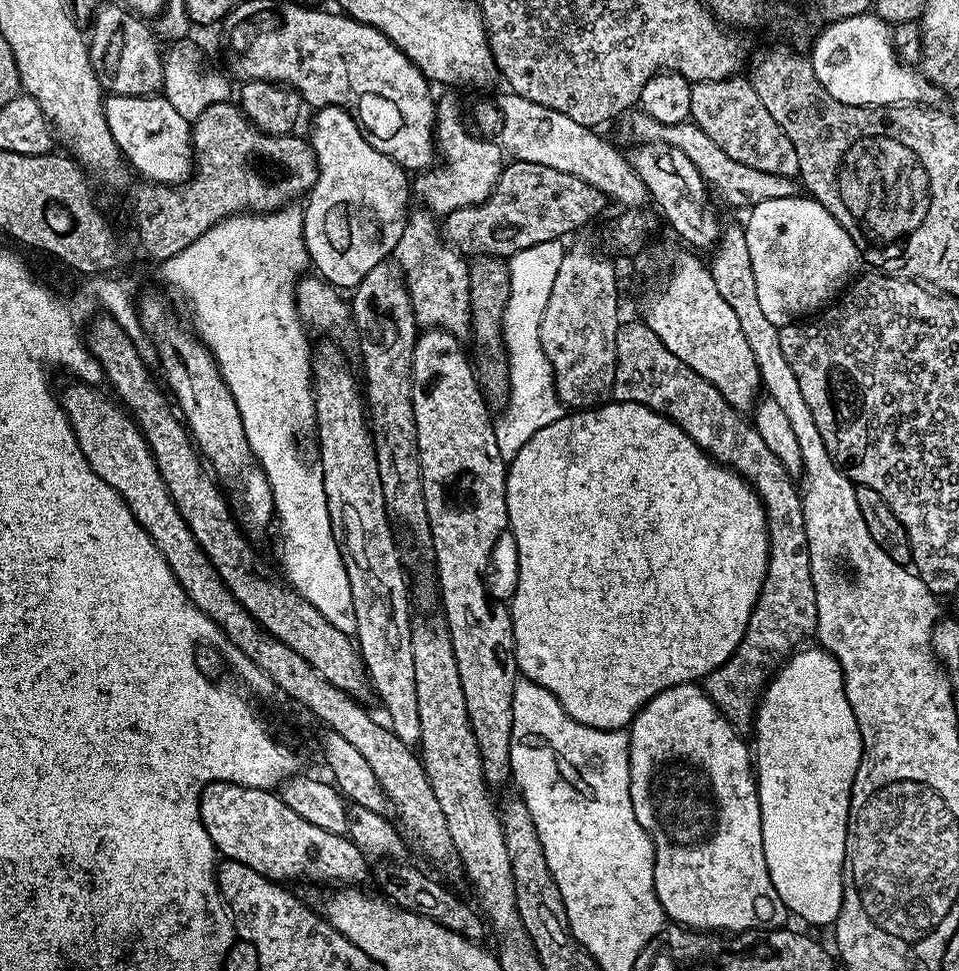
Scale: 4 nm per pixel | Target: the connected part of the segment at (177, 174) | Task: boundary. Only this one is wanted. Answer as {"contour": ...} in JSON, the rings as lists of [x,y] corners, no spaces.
{"contour":[[[105,95],[106,126],[114,134],[120,155],[139,172],[141,179],[155,184],[182,184],[194,170],[191,123],[163,95],[130,97]]]}

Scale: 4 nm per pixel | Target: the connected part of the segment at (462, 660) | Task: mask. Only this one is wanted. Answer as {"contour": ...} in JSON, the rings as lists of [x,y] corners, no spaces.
{"contour":[[[429,328],[421,331],[416,337],[416,345],[412,350],[412,405],[414,406],[414,422],[416,423],[416,437],[418,438],[418,458],[420,459],[420,477],[422,478],[422,498],[426,498],[426,518],[430,522],[432,531],[432,558],[434,561],[434,580],[438,585],[438,600],[444,603],[442,619],[448,625],[450,642],[454,650],[454,658],[458,662],[458,678],[462,678],[462,694],[466,694],[466,714],[470,714],[470,726],[474,730],[474,738],[478,742],[478,750],[482,758],[482,774],[489,789],[500,788],[508,779],[514,776],[510,766],[510,746],[512,745],[512,727],[514,726],[514,686],[518,679],[516,666],[516,643],[514,642],[514,626],[512,614],[507,603],[499,604],[488,593],[488,584],[484,581],[484,575],[492,564],[492,551],[500,540],[500,531],[509,527],[508,523],[508,499],[506,499],[506,478],[508,470],[502,454],[498,454],[498,438],[494,416],[488,413],[484,405],[485,393],[476,383],[476,374],[473,361],[464,353],[464,348],[459,344],[457,337],[442,328]]]}

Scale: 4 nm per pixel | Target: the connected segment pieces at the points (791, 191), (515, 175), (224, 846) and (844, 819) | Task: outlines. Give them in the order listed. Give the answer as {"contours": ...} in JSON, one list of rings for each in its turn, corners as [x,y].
{"contours":[[[[691,122],[662,124],[659,125],[658,131],[660,131],[659,143],[669,144],[672,148],[682,150],[682,154],[686,154],[686,158],[690,158],[690,162],[694,162],[694,166],[702,174],[709,189],[717,197],[720,195],[732,208],[750,210],[767,200],[797,195],[798,184],[793,177],[766,174],[762,170],[742,166],[742,162],[734,162],[734,158],[730,158],[730,154],[726,154],[718,146],[714,146],[714,141],[706,138],[704,131],[696,124]]],[[[513,159],[508,163],[501,167],[498,182],[481,204],[459,208],[443,217],[445,241],[465,257],[510,258],[518,250],[538,246],[538,242],[560,240],[588,223],[606,205],[604,193],[580,176],[562,174],[562,170],[550,170],[550,166],[538,166],[538,162]]],[[[230,782],[208,784],[200,795],[200,817],[217,853],[225,860],[242,862],[268,880],[313,880],[328,886],[360,886],[368,876],[370,860],[347,835],[330,834],[294,814],[286,802],[266,788],[238,786]]],[[[819,646],[801,647],[792,653],[778,671],[769,679],[756,709],[754,733],[756,732],[756,748],[754,744],[754,771],[756,773],[756,793],[760,795],[760,817],[762,818],[762,850],[766,854],[766,870],[770,870],[770,882],[774,882],[774,890],[778,890],[778,898],[793,917],[801,916],[808,924],[835,925],[842,898],[844,897],[844,855],[846,854],[846,834],[848,833],[848,811],[852,801],[854,778],[858,774],[858,766],[862,758],[862,742],[858,722],[854,718],[854,710],[850,710],[850,702],[844,689],[844,675],[839,664],[828,652]]]]}

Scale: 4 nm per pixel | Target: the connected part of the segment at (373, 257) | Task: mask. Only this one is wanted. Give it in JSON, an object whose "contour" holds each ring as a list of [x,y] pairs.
{"contour":[[[321,108],[315,115],[310,143],[316,155],[316,181],[306,197],[308,205],[302,208],[304,245],[311,267],[323,279],[337,289],[351,290],[374,270],[374,266],[385,263],[395,253],[410,211],[410,176],[398,162],[386,158],[386,154],[374,150],[374,146],[366,142],[364,131],[346,110]]]}

